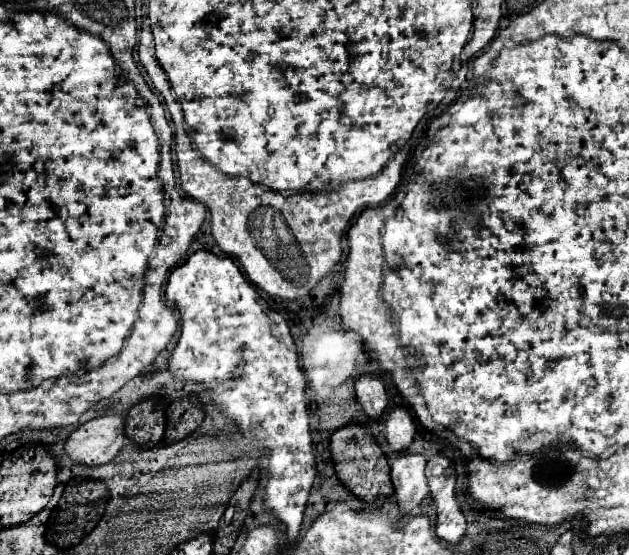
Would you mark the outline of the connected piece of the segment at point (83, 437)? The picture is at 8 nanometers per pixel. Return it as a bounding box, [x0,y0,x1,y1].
[64,414,124,466]

